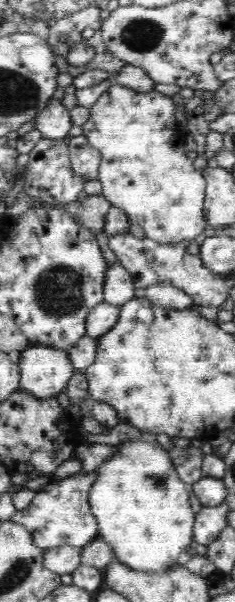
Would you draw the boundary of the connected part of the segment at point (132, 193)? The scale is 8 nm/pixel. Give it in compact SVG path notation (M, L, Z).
M112 81L90 107L90 118L82 126L83 134L103 157L99 177L103 186L103 197L119 208L132 225L143 228L146 238L158 244L190 243L208 229L205 217L206 181L202 171L194 169L187 158L184 138L174 117L171 98L159 92L139 94L130 88Z

